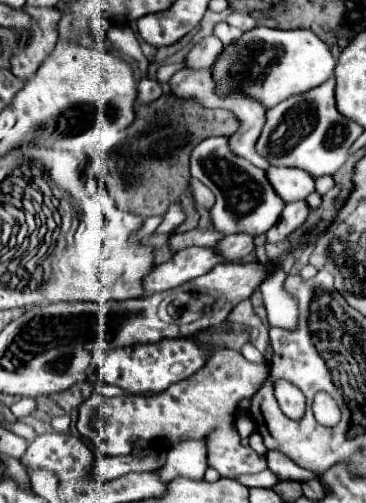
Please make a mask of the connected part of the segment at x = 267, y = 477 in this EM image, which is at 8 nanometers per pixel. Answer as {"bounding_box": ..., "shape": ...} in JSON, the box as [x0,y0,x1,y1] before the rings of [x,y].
{"bounding_box":[237,469,281,487],"shape":[[[265,469],[257,475],[247,475],[247,477],[237,477],[239,481],[243,481],[247,487],[275,487],[281,479],[277,473],[273,473],[271,469]]]}

